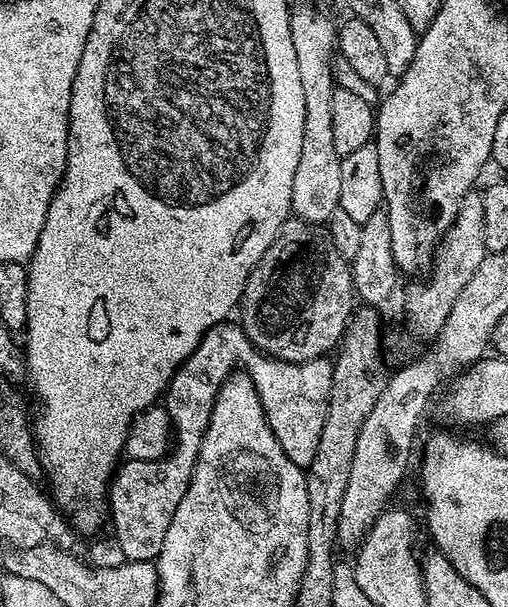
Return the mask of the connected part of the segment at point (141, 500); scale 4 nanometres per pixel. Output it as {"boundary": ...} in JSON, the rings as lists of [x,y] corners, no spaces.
{"boundary":[[[226,322],[224,324],[217,324],[211,330],[205,332],[205,336],[199,342],[197,349],[181,363],[177,373],[171,378],[169,387],[163,393],[163,407],[167,410],[167,414],[173,419],[173,435],[175,437],[170,449],[166,452],[163,458],[158,460],[130,460],[126,459],[114,471],[113,478],[109,484],[109,494],[107,497],[107,508],[111,513],[111,520],[113,516],[112,535],[119,542],[119,546],[123,546],[123,554],[126,561],[130,560],[152,560],[156,561],[157,555],[163,550],[163,538],[167,538],[167,526],[171,526],[171,518],[175,518],[175,509],[179,507],[179,502],[183,502],[183,494],[187,494],[187,486],[191,482],[191,474],[195,470],[195,462],[199,458],[199,446],[203,442],[203,434],[207,430],[207,426],[211,422],[211,410],[213,403],[217,397],[217,392],[221,388],[221,383],[231,375],[234,370],[242,368],[249,377],[253,380],[255,390],[261,399],[261,405],[265,411],[267,422],[271,426],[271,430],[275,434],[275,438],[279,442],[279,446],[283,446],[283,454],[287,454],[287,458],[291,458],[291,462],[295,462],[295,466],[299,466],[302,470],[307,470],[311,466],[311,462],[315,462],[315,450],[319,450],[319,438],[323,438],[323,422],[327,422],[327,414],[329,413],[329,399],[331,398],[331,386],[333,385],[333,360],[320,356],[314,360],[304,360],[301,364],[292,364],[286,360],[277,360],[274,356],[266,356],[261,352],[251,341],[247,338],[245,329],[237,322]]]}

